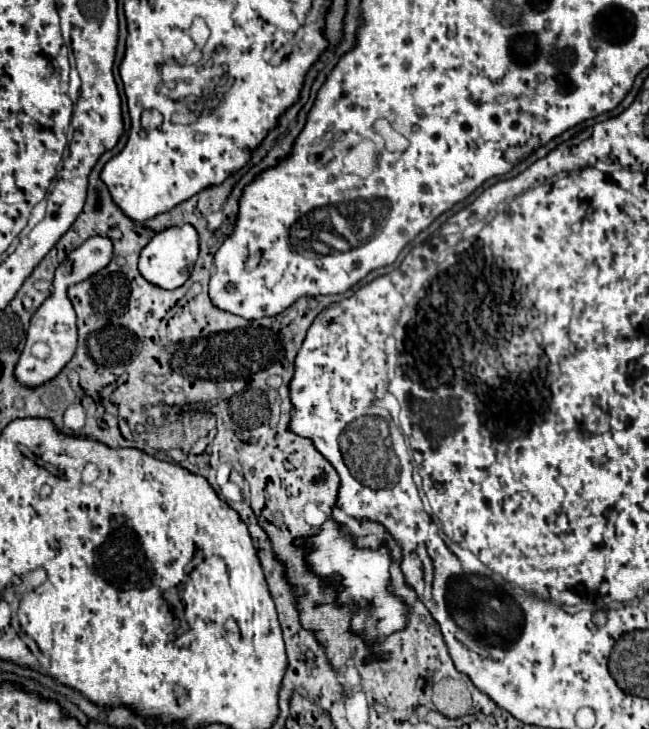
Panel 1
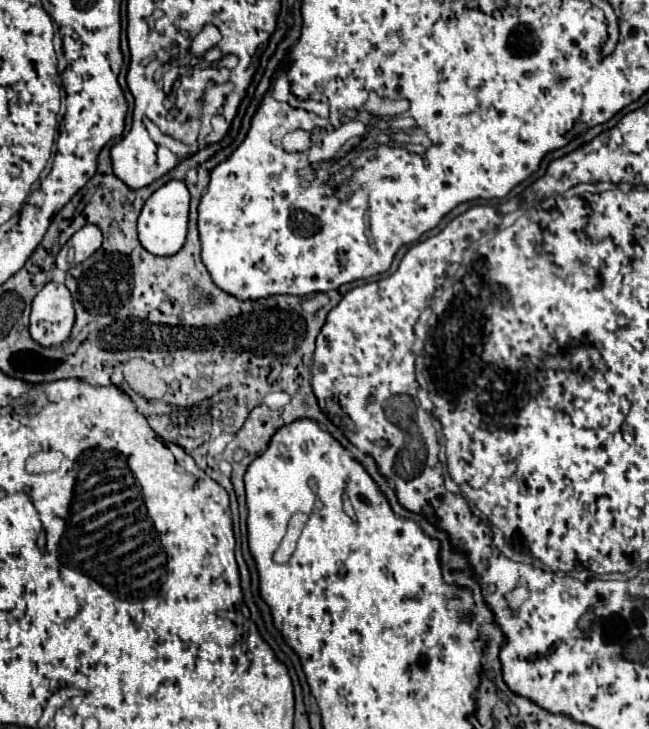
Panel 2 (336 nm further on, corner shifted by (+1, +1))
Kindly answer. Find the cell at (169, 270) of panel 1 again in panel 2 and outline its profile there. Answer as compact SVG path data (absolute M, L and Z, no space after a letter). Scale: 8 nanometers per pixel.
M172 181L160 187L146 201L138 217L138 237L142 247L156 257L176 255L184 247L186 235L188 235L188 205L190 205L190 193L182 181Z

